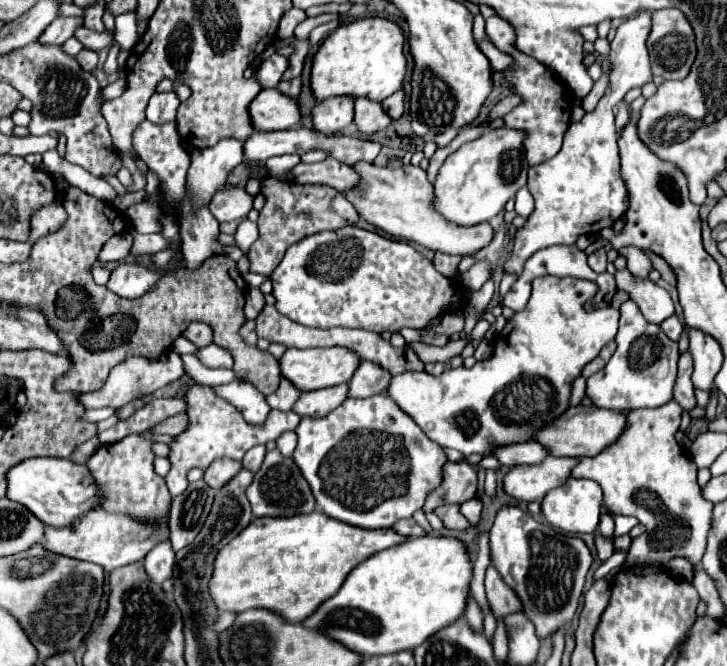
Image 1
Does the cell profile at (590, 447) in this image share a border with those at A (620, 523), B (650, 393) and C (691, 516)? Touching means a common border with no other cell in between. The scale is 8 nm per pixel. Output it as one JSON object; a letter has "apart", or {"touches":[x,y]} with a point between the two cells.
{"A":"apart","B":{"touches":[609,408]},"C":{"touches":[612,443]}}

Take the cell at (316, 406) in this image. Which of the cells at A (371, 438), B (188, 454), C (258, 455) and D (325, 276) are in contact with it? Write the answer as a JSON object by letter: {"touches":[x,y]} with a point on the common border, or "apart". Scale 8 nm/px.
{"A":{"touches":[328,413]},"B":{"touches":[296,412]},"C":"apart","D":"apart"}

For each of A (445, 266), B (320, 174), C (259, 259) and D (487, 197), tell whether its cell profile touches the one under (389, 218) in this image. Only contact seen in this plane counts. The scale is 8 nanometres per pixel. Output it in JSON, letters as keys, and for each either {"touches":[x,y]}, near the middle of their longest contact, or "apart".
{"A":{"touches":[447,253]},"B":{"touches":[357,182]},"C":{"touches":[351,203]},"D":{"touches":[447,218]}}

